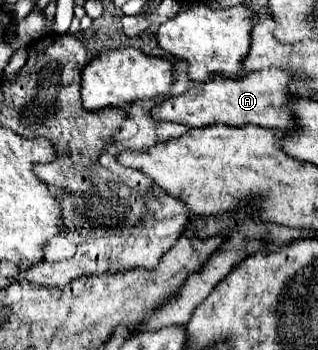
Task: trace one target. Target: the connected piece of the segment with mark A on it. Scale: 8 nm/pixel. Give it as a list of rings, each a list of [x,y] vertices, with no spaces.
[[[270,67],[264,71],[254,71],[238,79],[230,79],[224,75],[212,75],[210,81],[202,85],[192,85],[182,95],[164,99],[162,103],[154,105],[150,115],[158,121],[174,121],[186,127],[204,127],[212,123],[224,123],[232,127],[240,127],[244,123],[254,123],[266,129],[290,129],[290,97],[286,93],[286,85],[292,81],[290,73],[282,69]]]

